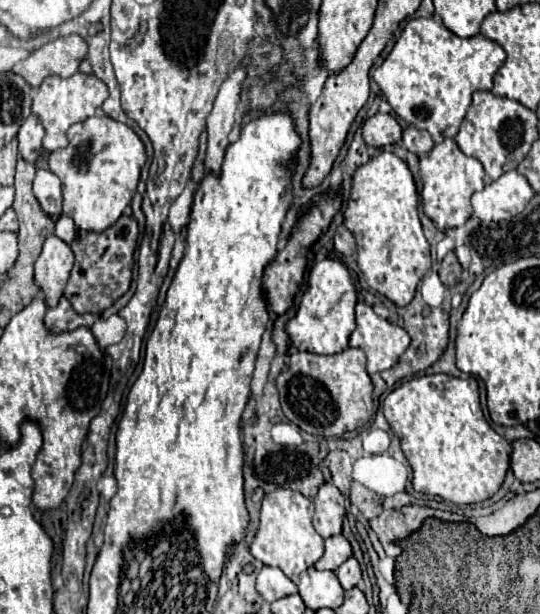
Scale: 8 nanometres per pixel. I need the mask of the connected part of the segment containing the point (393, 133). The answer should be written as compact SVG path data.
M375 114L363 124L363 140L373 148L387 148L401 142L401 126L391 114Z

